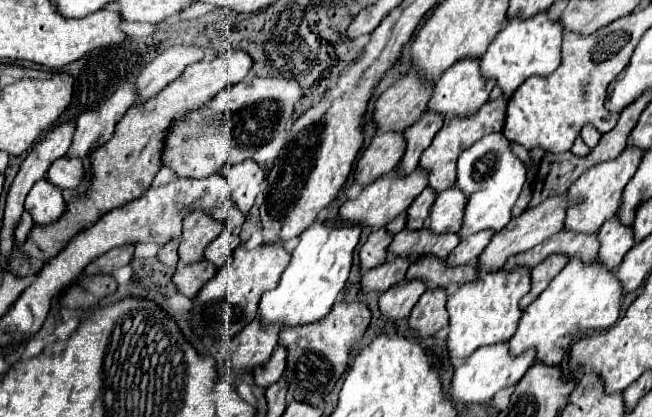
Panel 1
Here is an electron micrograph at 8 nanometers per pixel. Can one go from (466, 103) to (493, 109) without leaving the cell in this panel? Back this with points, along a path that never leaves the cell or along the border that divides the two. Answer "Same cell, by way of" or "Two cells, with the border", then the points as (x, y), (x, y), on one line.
Two cells, with the border (446, 117), (468, 118), (469, 115), (473, 115), (474, 112), (477, 112), (489, 100)

